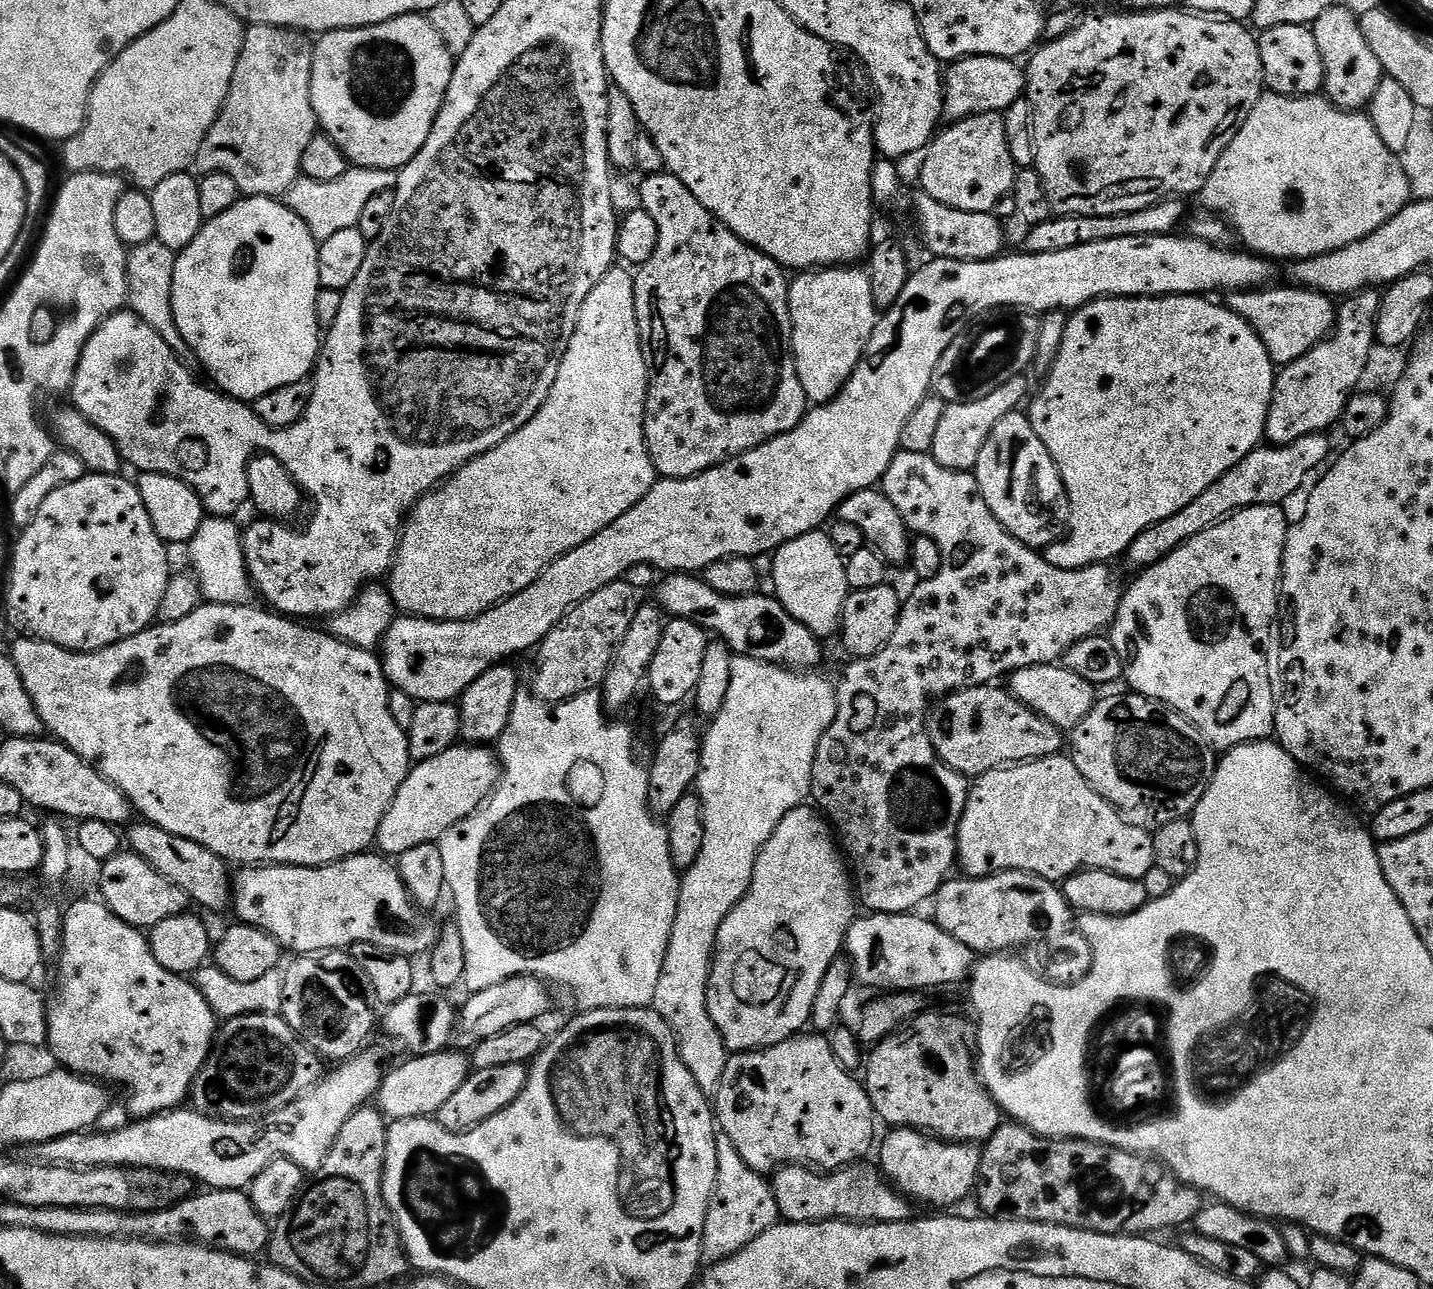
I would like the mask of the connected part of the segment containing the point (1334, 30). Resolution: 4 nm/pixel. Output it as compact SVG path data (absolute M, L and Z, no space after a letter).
M1334 6L1326 10L1326 14L1322 14L1322 18L1318 18L1310 27L1314 42L1318 42L1318 50L1322 53L1323 95L1343 112L1367 109L1385 75L1378 58L1374 58L1374 50L1370 50L1370 42L1366 42L1366 34L1362 34L1359 15L1348 8Z

